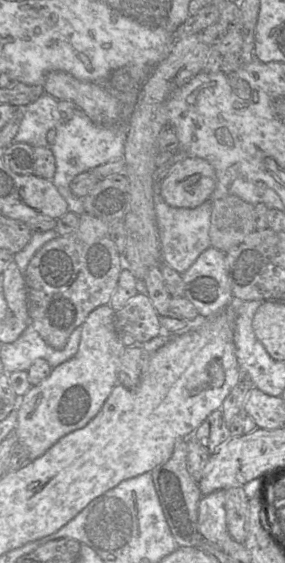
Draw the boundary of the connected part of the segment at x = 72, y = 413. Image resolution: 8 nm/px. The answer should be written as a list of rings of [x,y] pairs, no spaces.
[[[109,305],[94,309],[80,326],[81,337],[77,353],[70,360],[52,368],[48,378],[32,386],[20,399],[16,407],[17,441],[27,450],[30,460],[35,460],[47,452],[65,435],[85,427],[101,410],[104,402],[118,384],[117,374],[125,346],[120,341],[114,325],[115,311]]]

